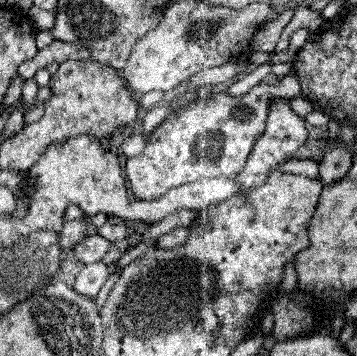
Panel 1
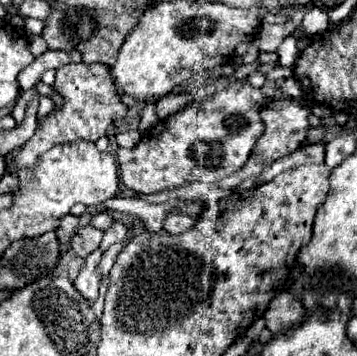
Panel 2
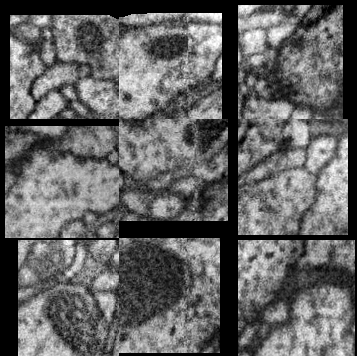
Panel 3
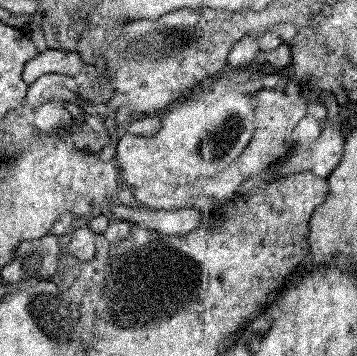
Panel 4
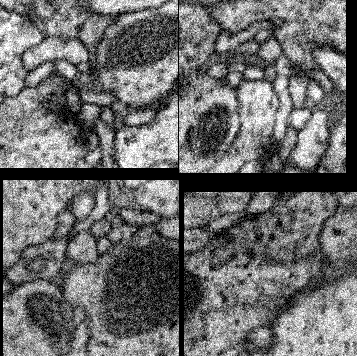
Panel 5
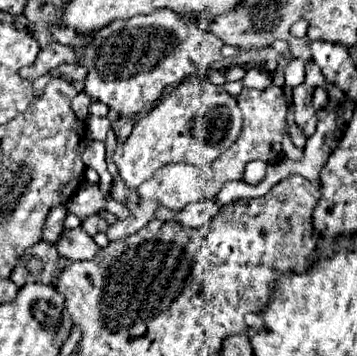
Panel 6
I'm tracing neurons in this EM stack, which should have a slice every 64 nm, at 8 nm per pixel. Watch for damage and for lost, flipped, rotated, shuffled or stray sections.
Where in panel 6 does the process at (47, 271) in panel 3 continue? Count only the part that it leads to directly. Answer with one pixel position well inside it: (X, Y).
(37, 266)

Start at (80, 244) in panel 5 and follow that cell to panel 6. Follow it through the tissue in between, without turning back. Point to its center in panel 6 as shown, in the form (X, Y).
(75, 245)

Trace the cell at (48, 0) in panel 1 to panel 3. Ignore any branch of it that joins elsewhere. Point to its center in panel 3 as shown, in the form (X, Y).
(41, 20)

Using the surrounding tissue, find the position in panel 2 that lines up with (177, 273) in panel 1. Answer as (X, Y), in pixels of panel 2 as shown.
(180, 267)

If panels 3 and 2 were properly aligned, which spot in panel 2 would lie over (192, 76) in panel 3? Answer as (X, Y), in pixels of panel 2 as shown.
(205, 62)

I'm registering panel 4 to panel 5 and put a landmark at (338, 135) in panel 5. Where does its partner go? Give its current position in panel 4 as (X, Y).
(351, 145)

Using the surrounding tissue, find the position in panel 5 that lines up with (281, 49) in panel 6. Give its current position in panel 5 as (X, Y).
(272, 42)

